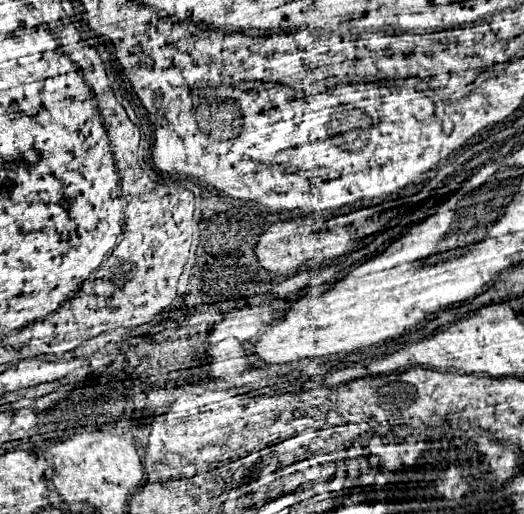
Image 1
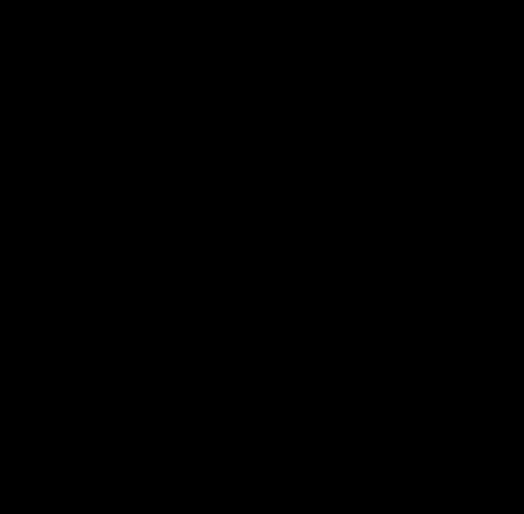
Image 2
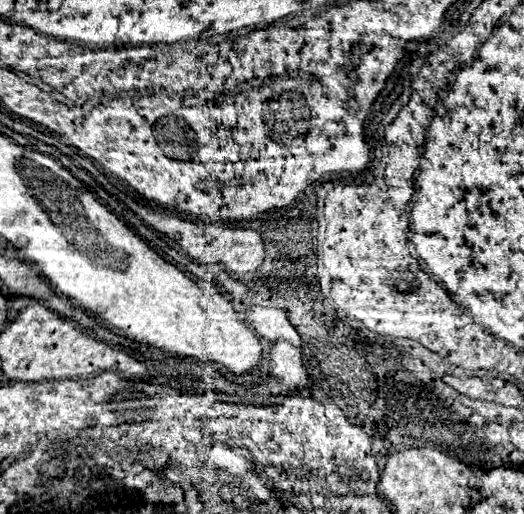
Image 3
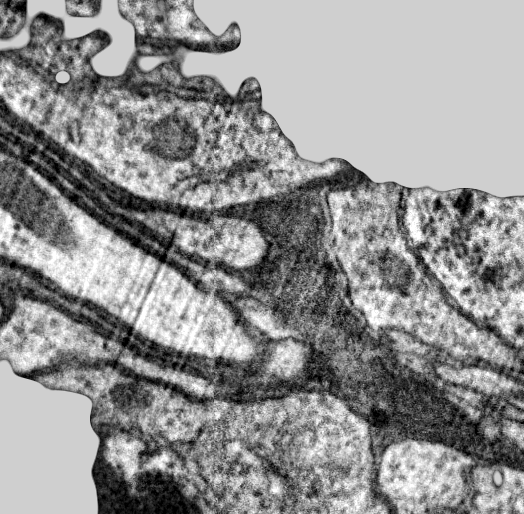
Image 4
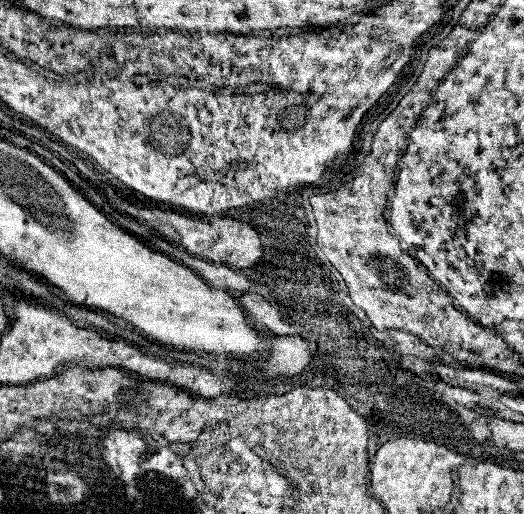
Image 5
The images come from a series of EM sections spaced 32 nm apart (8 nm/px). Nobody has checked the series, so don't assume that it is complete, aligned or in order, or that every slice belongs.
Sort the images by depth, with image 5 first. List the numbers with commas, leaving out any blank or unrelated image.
5, 4, 1, 3

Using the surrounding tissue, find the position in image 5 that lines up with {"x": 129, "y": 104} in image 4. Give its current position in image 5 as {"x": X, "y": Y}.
{"x": 124, "y": 96}

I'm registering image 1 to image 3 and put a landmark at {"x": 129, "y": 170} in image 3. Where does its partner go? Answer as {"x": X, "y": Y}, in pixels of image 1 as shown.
{"x": 402, "y": 170}

